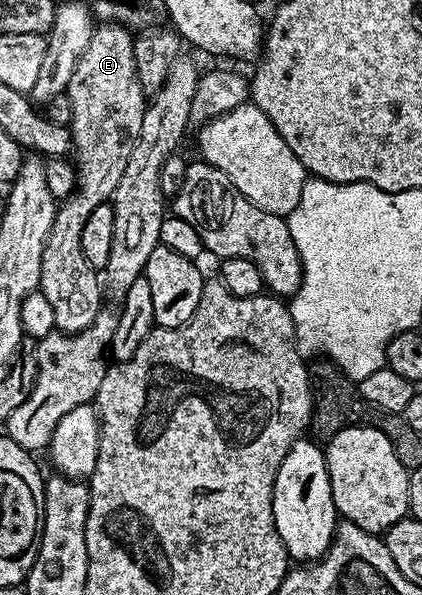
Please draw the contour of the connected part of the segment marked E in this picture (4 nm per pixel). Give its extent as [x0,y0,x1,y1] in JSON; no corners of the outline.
[38,23,148,334]

